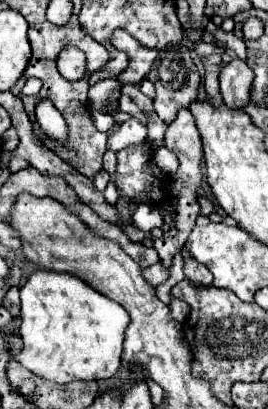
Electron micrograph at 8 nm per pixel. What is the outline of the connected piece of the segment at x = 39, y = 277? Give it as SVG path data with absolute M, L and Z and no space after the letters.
M36 270L20 288L22 352L16 360L34 374L68 384L72 380L112 378L120 368L128 312L104 298L74 274Z

